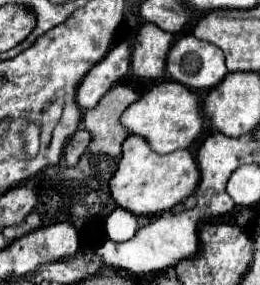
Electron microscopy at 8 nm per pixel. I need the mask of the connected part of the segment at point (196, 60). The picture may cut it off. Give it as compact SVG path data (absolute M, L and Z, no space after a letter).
M187 34L173 44L167 58L167 72L187 88L209 90L227 76L227 66L223 52L215 44Z

